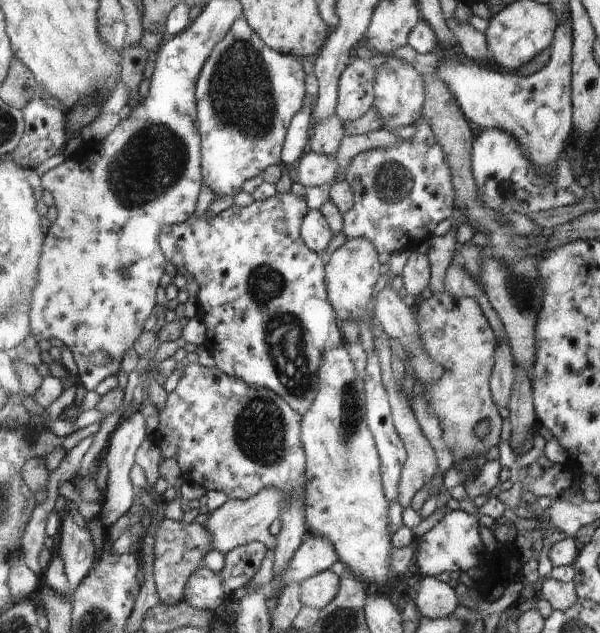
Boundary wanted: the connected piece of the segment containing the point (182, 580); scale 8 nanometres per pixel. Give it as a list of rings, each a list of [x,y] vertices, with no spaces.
[[[165,519],[157,538],[157,560],[155,578],[161,602],[166,605],[179,605],[186,600],[189,579],[204,567],[207,553],[213,549],[211,534],[207,525],[192,521]]]

